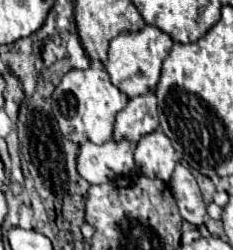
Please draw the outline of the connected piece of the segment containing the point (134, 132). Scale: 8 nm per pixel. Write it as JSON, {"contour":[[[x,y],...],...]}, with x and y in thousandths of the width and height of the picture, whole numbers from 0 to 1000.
{"contour":[[[661,364],[549,396],[549,420],[498,460],[489,556],[549,556],[584,572],[609,540],[678,516],[678,444]]]}

